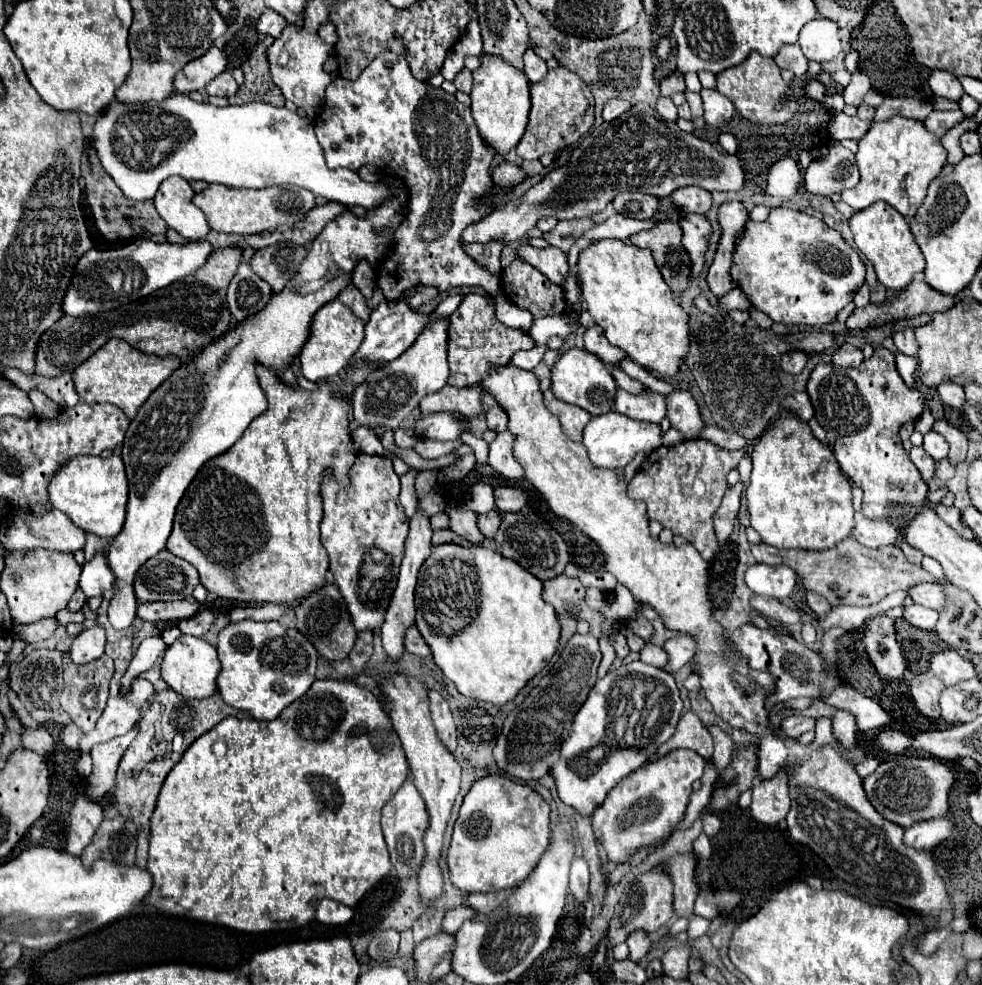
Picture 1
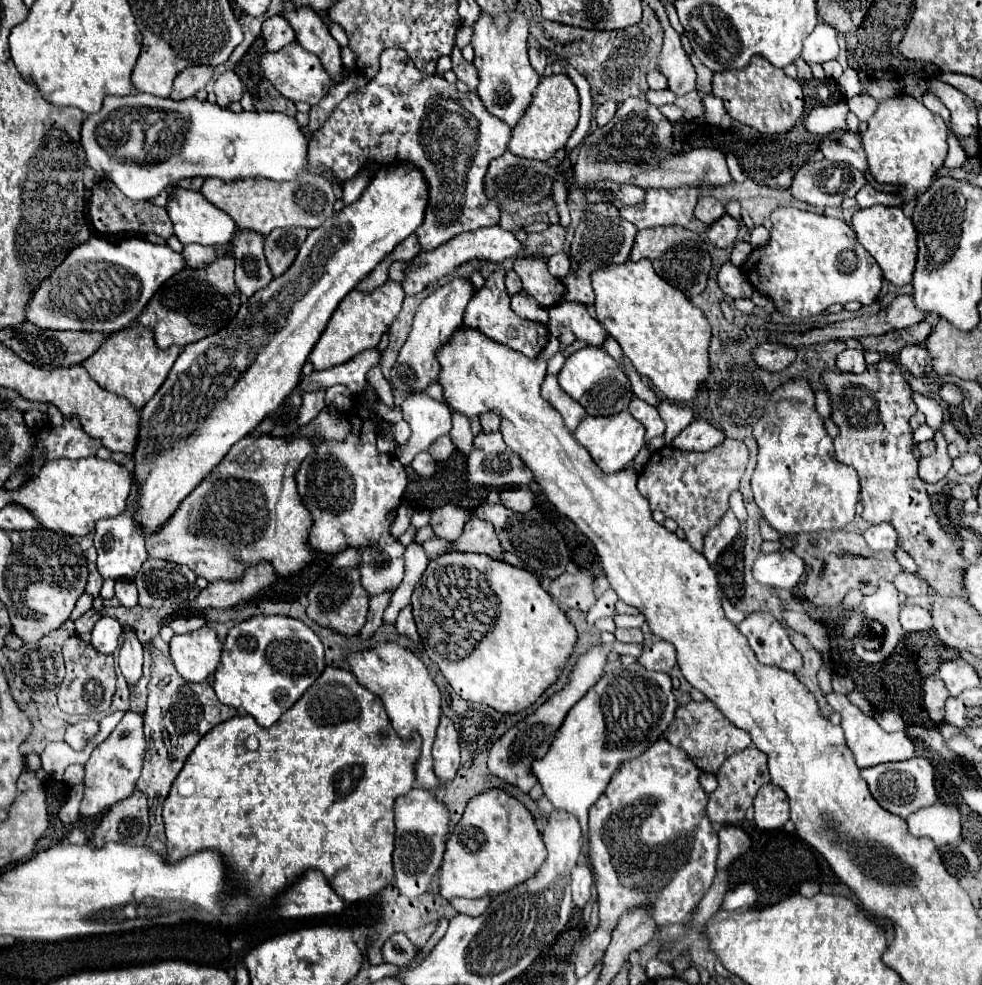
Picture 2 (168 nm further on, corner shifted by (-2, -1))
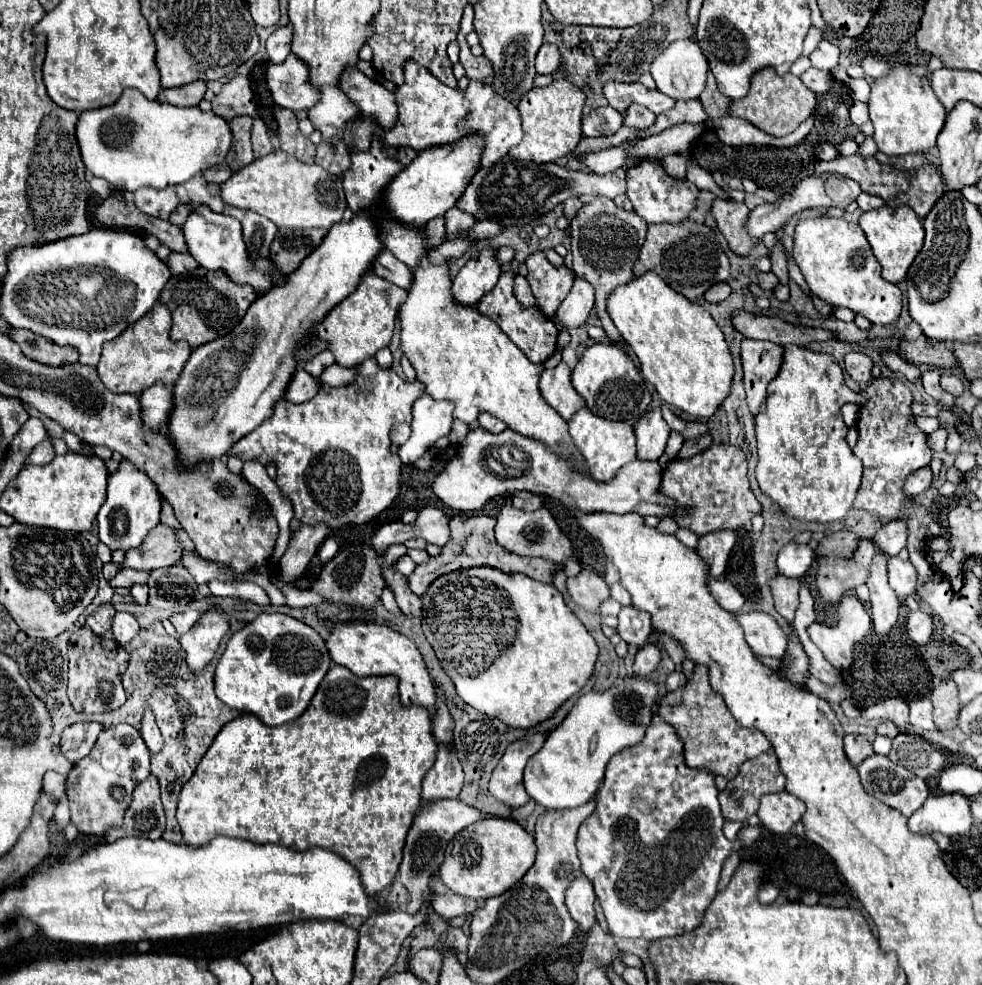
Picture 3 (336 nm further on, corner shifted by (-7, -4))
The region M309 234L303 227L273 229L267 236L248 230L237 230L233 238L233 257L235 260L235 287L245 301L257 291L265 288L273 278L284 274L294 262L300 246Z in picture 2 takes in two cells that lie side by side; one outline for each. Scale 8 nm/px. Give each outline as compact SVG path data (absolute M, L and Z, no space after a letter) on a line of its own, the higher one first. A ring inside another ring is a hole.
M303 227L273 229L264 238L264 255L273 278L284 274L294 262L300 246L309 234Z
M237 230L233 238L235 287L245 301L272 282L273 275L264 255L264 238L256 232Z

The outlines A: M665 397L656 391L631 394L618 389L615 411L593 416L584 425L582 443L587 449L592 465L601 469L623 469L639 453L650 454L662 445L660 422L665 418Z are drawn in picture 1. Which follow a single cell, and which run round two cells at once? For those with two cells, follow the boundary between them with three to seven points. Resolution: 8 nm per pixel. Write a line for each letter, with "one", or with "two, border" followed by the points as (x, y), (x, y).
A: two, border (615, 411), (633, 419), (650, 421), (658, 425)

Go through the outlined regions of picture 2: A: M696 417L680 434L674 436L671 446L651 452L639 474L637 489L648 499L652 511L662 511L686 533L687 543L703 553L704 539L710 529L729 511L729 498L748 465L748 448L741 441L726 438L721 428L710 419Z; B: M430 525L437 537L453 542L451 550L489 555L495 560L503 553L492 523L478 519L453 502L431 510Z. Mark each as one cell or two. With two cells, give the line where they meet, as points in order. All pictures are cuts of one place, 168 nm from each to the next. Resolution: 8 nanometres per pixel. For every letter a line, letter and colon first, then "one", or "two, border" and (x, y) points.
A: two, border (727, 438), (706, 451), (682, 450), (671, 446)
B: two, border (472, 515), (466, 521), (461, 535), (452, 541)

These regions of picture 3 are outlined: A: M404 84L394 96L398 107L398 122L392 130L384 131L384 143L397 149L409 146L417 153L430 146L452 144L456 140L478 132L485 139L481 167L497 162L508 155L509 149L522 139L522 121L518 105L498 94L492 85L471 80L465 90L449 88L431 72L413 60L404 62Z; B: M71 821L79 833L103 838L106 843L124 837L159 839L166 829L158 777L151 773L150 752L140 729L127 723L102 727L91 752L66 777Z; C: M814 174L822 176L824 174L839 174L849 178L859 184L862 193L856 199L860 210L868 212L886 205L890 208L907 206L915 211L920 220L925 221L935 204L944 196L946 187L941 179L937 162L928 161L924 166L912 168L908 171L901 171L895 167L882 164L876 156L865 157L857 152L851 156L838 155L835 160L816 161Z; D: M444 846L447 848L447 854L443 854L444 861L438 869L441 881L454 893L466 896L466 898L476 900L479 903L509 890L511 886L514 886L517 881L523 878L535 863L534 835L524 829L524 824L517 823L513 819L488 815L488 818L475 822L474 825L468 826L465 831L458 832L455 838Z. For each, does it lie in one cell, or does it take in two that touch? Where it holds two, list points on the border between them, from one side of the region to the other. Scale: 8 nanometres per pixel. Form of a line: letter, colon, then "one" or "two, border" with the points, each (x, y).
A: one
B: two, border (151, 774), (134, 788), (132, 799), (125, 810), (122, 823), (112, 828), (104, 838)
C: two, border (862, 193), (878, 195), (884, 204)
D: one

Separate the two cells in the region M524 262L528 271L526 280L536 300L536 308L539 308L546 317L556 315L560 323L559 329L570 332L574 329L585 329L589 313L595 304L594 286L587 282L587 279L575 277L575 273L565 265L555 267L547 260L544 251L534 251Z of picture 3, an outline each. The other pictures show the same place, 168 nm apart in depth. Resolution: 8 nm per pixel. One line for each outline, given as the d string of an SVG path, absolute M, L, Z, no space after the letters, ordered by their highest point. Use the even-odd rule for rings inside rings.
M534 251L524 262L528 271L526 280L536 300L536 308L546 317L556 315L571 291L575 273L565 265L555 267L547 260L544 251Z
M576 277L569 295L556 313L559 329L572 331L588 325L589 313L594 308L595 290L587 279Z

